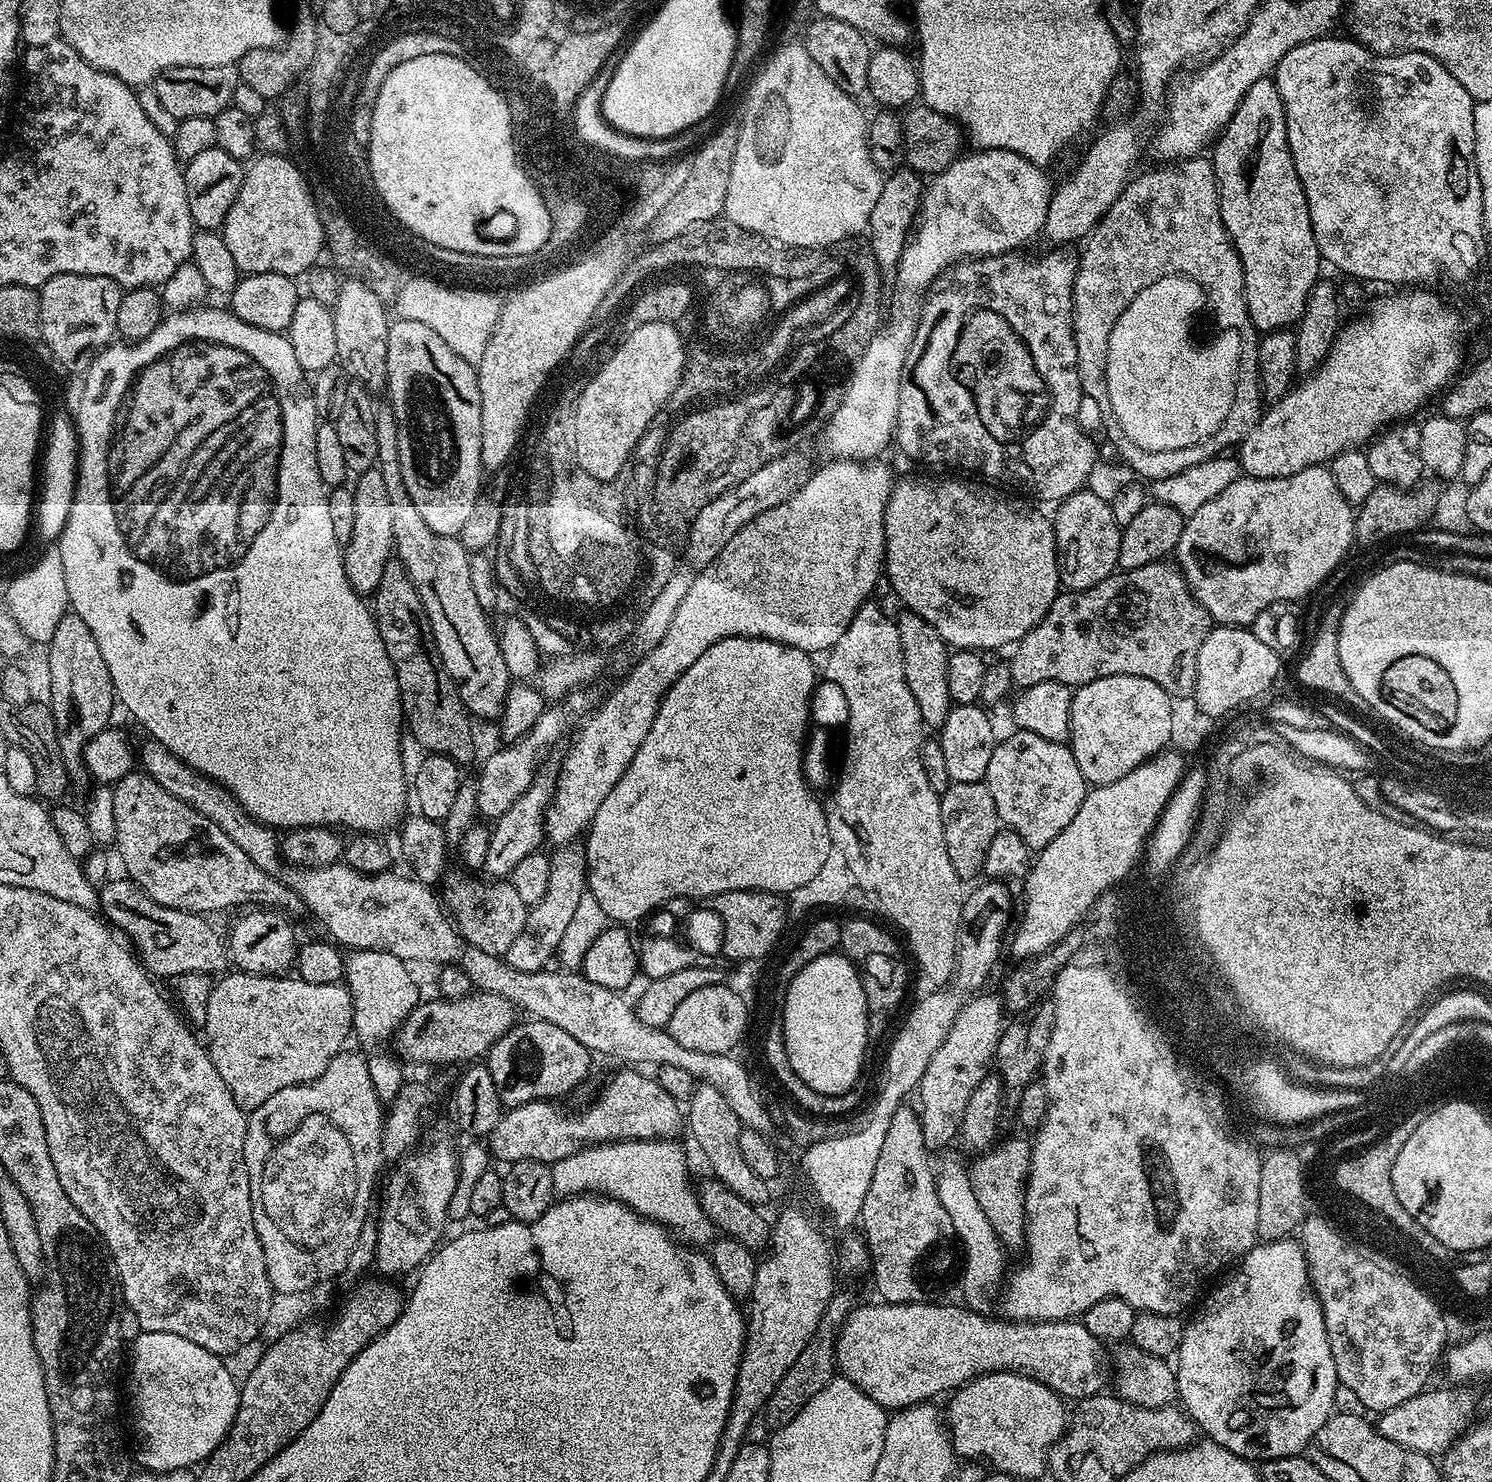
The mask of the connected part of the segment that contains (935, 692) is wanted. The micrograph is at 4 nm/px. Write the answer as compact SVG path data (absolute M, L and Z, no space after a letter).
M907 610L901 613L900 616L897 615L896 625L899 628L899 641L903 644L903 669L907 685L918 704L921 723L927 727L930 725L940 728L952 707L946 679L949 647L930 622Z

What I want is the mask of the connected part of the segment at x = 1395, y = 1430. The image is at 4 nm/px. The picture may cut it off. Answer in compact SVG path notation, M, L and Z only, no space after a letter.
M1447 1386L1419 1392L1406 1402L1398 1402L1390 1410L1379 1413L1378 1427L1381 1434L1391 1441L1398 1442L1403 1448L1435 1457L1447 1451L1473 1423L1476 1412L1476 1396L1468 1386Z

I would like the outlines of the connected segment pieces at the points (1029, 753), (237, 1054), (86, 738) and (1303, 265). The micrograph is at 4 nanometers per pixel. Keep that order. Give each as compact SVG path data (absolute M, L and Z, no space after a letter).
M1019 730L1013 733L995 745L984 780L990 794L994 794L1001 825L1013 828L1028 848L1039 850L1070 826L1090 785L1082 770L1078 770L1078 762L1067 743L1055 744L1038 738L1038 734Z
M239 970L229 971L227 974L221 975L213 983L210 1003L208 1003L206 1009L206 1022L202 1025L202 1032L204 1032L205 1036L203 1036L203 1039L206 1041L208 1057L214 1062L218 1074L222 1074L222 1082L226 1082L234 1102L239 1108L245 1110L262 1106L262 1102L266 1102L266 1098L270 1098L270 1094L278 1094L278 1090L286 1090L286 1086L308 1084L314 1078L318 1078L324 1073L326 1066L330 1066L333 1058L347 1045L344 1043L348 1040L348 1032L350 1036L352 1031L352 999L347 987L343 983L331 984L330 986L310 986L310 982L299 978L289 978L287 975L256 976L253 973L241 972Z
M66 614L54 630L54 638L46 646L48 652L48 692L52 695L50 707L52 720L56 724L58 746L64 759L64 766L73 781L89 779L84 769L84 748L102 729L109 727L112 703L117 703L116 689L112 686L110 670L94 634L82 618Z
M1271 75L1258 78L1258 82L1246 90L1238 110L1234 110L1230 122L1216 137L1211 152L1212 169L1220 191L1222 222L1236 253L1240 255L1244 271L1244 301L1252 325L1260 334L1291 329L1299 324L1306 298L1317 280L1321 279L1322 257L1314 242L1306 194L1290 154L1282 94L1278 94L1278 86Z

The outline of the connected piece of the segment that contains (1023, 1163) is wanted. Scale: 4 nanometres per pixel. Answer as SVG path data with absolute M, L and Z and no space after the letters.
M1027 1139L1003 1140L973 1159L976 1161L970 1164L968 1177L982 1211L986 1218L990 1218L990 1226L994 1226L994 1234L1001 1244L1008 1250L1023 1249L1028 1226L1028 1211L1024 1203L1028 1197L1028 1171L1032 1169L1032 1146Z

